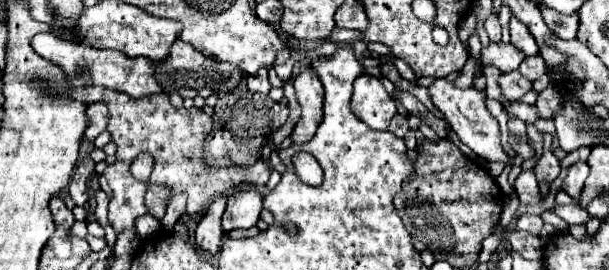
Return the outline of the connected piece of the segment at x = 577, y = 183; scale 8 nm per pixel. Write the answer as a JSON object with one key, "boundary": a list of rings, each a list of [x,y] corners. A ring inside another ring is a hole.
{"boundary":[[[576,162],[576,164],[572,164],[572,166],[568,168],[568,172],[566,172],[564,182],[562,182],[562,190],[564,190],[570,198],[574,198],[574,200],[578,202],[578,198],[580,198],[580,194],[582,194],[582,188],[584,188],[584,184],[586,184],[588,174],[590,174],[590,168],[588,168],[586,162]]]}

